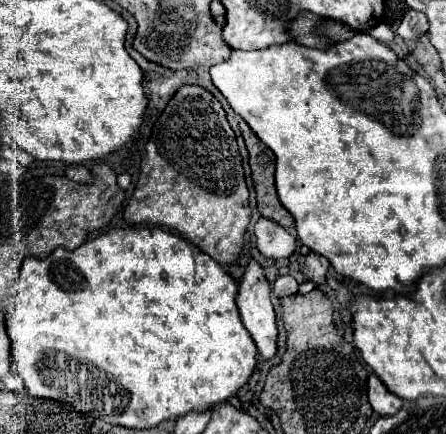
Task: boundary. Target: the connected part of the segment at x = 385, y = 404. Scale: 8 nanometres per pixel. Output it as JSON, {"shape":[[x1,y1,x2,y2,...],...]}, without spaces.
{"shape":[[375,373,369,375,367,379,367,395,369,395,369,403,371,407,379,413,379,415,395,415,401,405,403,405,403,399,395,397,393,393,387,391,387,387,379,381,379,377,375,377]]}

